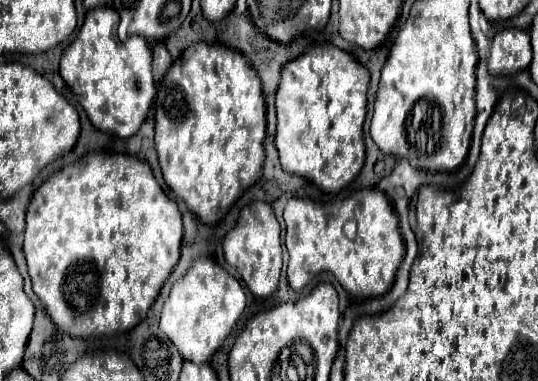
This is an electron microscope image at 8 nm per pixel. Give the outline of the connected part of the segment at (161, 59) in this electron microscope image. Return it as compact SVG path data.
M161 42L155 44L155 48L153 48L153 76L155 76L155 82L163 80L163 76L167 74L171 64L173 64L173 58L167 52L165 44L161 44Z

